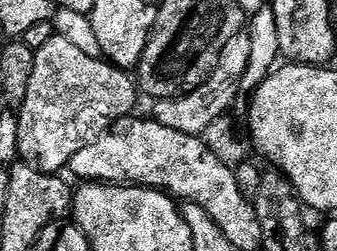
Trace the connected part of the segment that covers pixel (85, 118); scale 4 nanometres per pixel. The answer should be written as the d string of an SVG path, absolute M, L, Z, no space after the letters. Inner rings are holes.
M79 53L78 58L82 61L82 67L86 68L86 72L88 72L88 88L84 90L82 88L82 92L76 92L76 94L68 94L68 96L64 96L64 92L46 92L46 78L38 78L38 72L36 72L36 76L31 76L25 96L25 102L23 103L22 108L17 112L18 118L18 158L21 161L28 163L30 166L35 166L39 172L43 175L48 174L58 174L59 172L65 171L67 167L70 165L70 161L72 160L72 156L76 156L76 152L80 152L80 148L84 148L88 144L92 144L92 140L96 140L100 135L106 133L107 130L110 129L114 123L118 122L120 119L127 117L131 113L130 110L134 106L134 101L137 98L140 98L139 91L136 89L136 82L133 77L127 71L118 69L117 66L111 66L109 62L103 60L101 57L93 58L92 56L84 55Z

